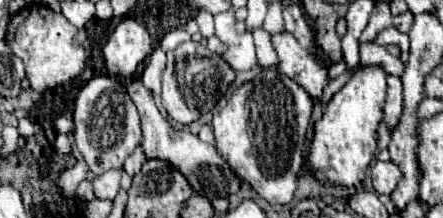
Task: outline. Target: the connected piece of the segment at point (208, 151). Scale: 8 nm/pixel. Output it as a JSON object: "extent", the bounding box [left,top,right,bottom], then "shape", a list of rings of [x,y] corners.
{"extent":[132,88,240,200],"shape":[[[132,88],[132,96],[138,98],[136,108],[138,108],[138,114],[140,114],[140,120],[142,120],[142,136],[144,136],[142,146],[144,146],[146,158],[160,158],[160,160],[172,162],[188,178],[192,188],[198,194],[206,196],[208,200],[216,200],[216,196],[218,198],[226,198],[226,196],[236,194],[240,190],[240,182],[238,182],[236,174],[226,164],[226,160],[220,156],[216,146],[202,142],[198,136],[194,136],[190,132],[174,130],[160,116],[160,112],[158,112],[158,108],[156,108],[156,104],[152,100],[148,100],[148,104],[146,104],[146,100],[142,100],[142,98],[146,98],[146,90]]]}

